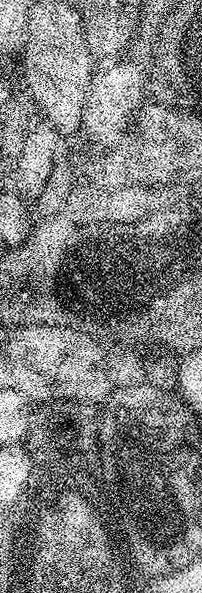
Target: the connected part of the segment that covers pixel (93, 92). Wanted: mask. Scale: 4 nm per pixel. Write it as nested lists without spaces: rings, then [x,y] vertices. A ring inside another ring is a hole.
[[[115,59],[104,67],[96,68],[95,77],[89,83],[89,99],[85,99],[85,115],[81,115],[82,136],[87,136],[91,145],[100,145],[107,151],[127,136],[127,130],[135,123],[139,110],[149,93],[149,73],[139,61]]]

